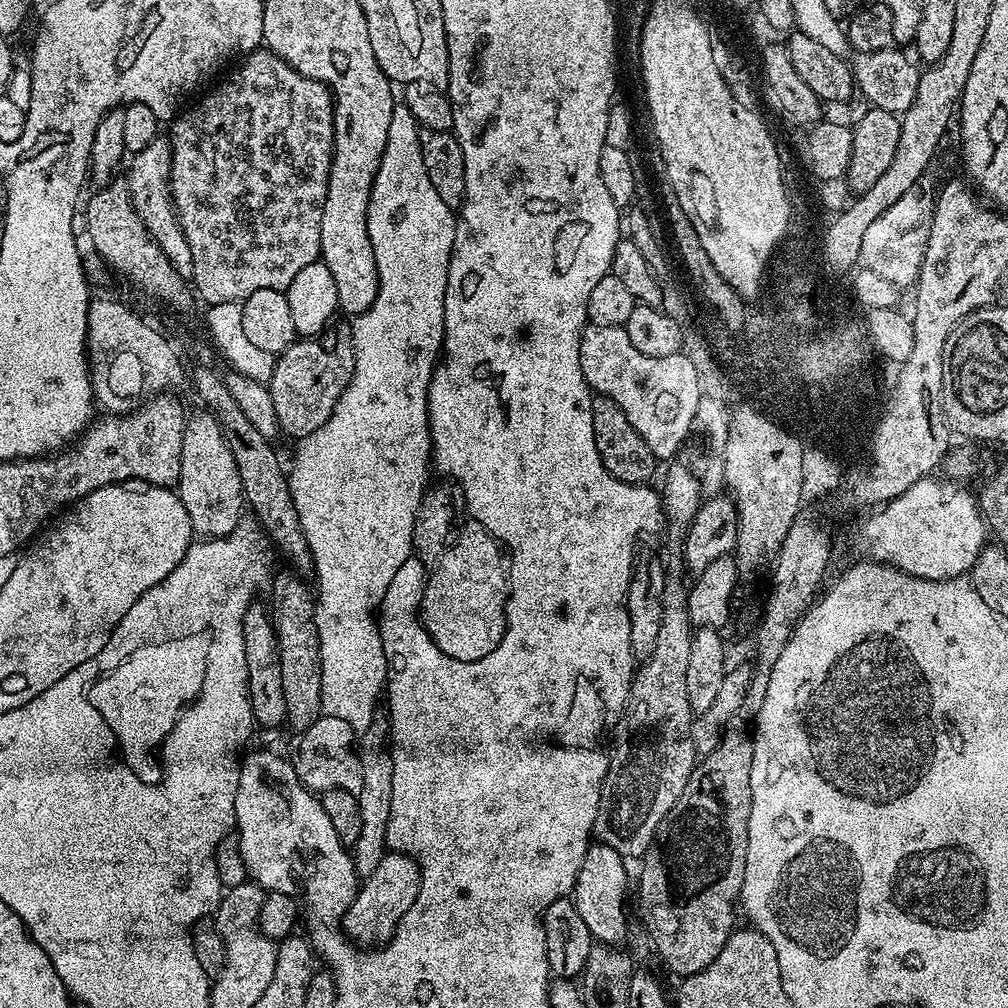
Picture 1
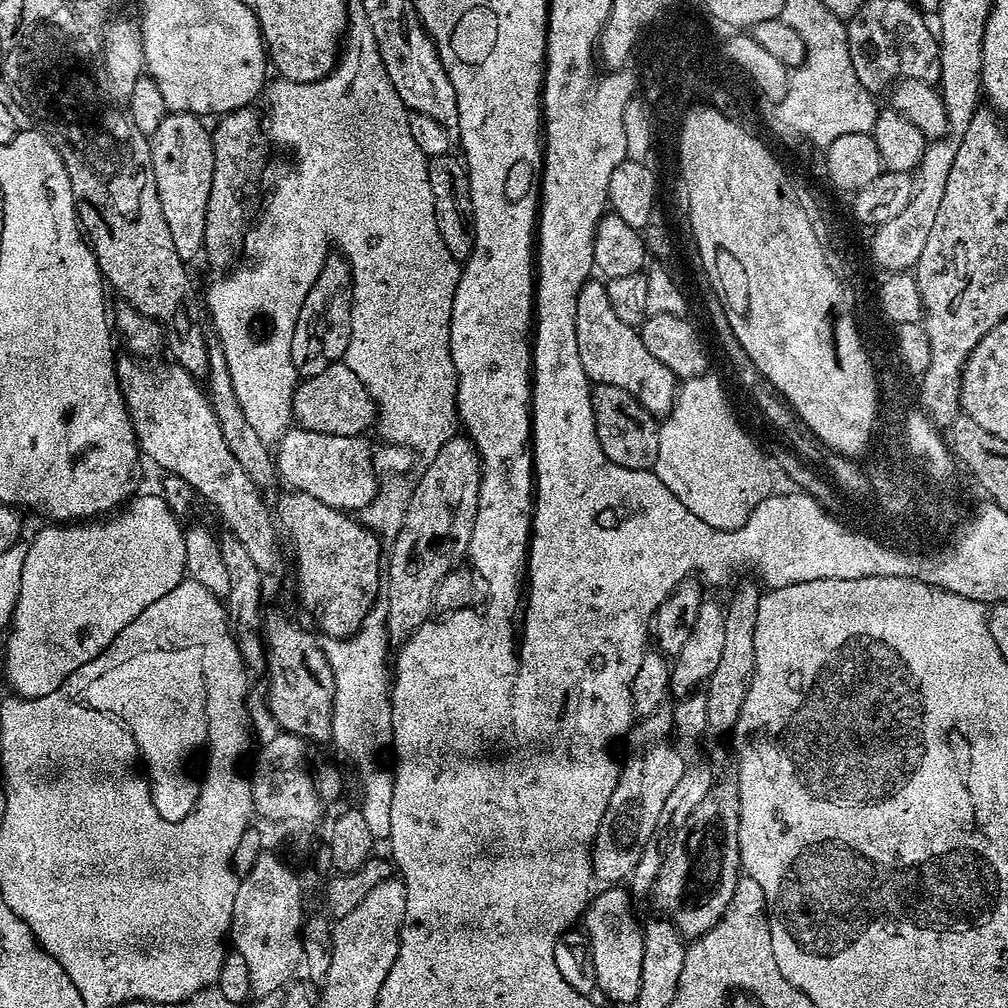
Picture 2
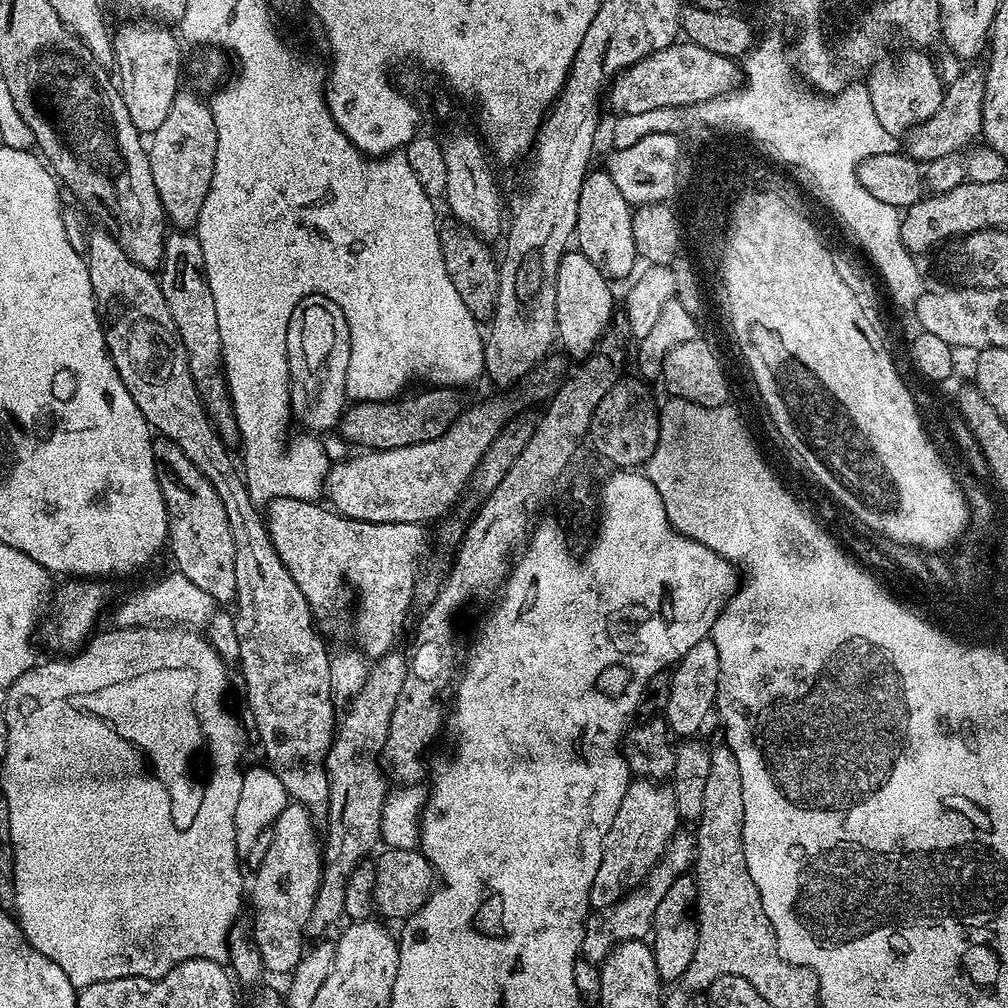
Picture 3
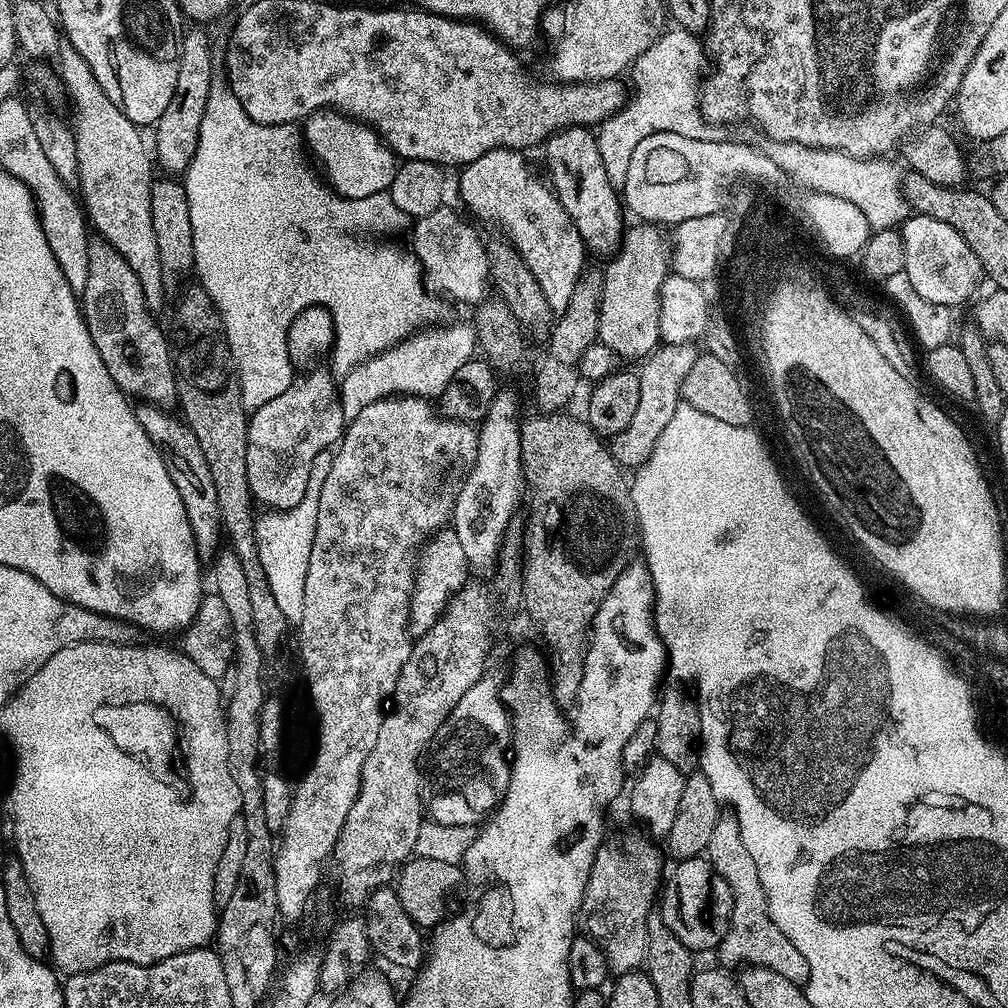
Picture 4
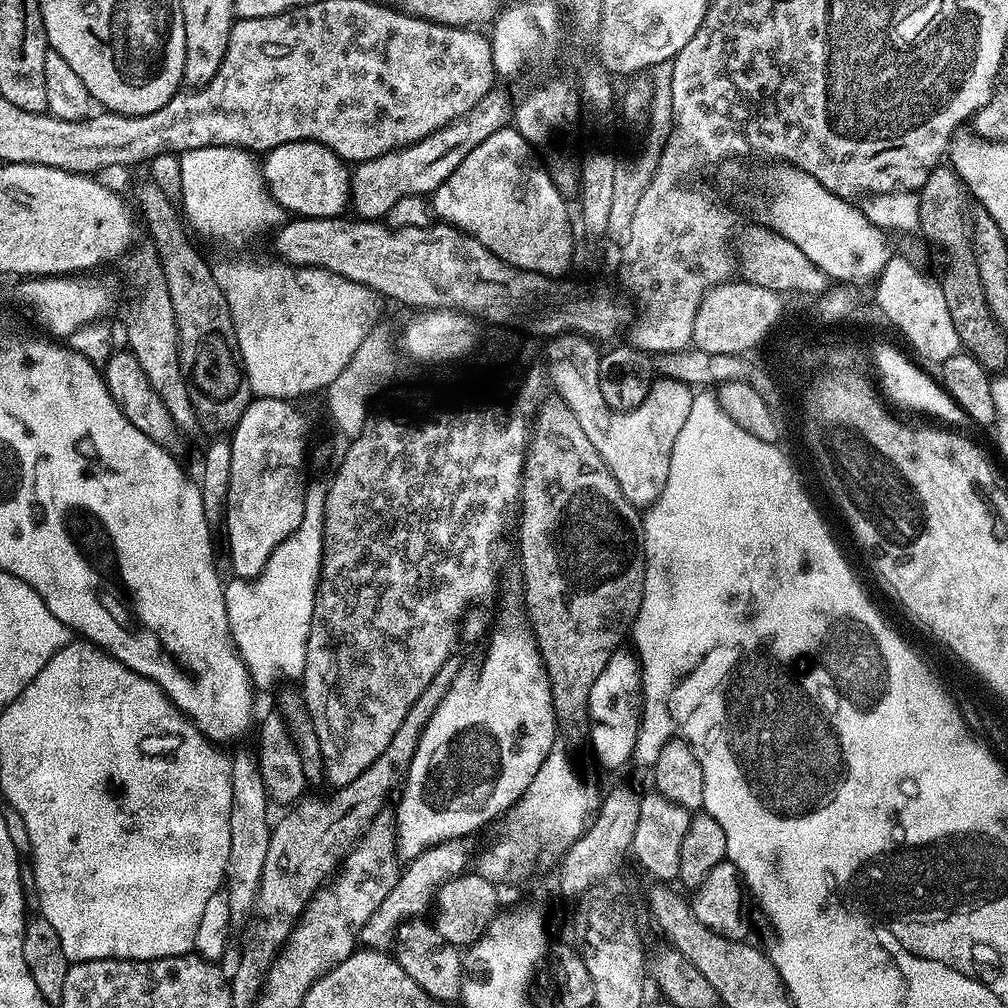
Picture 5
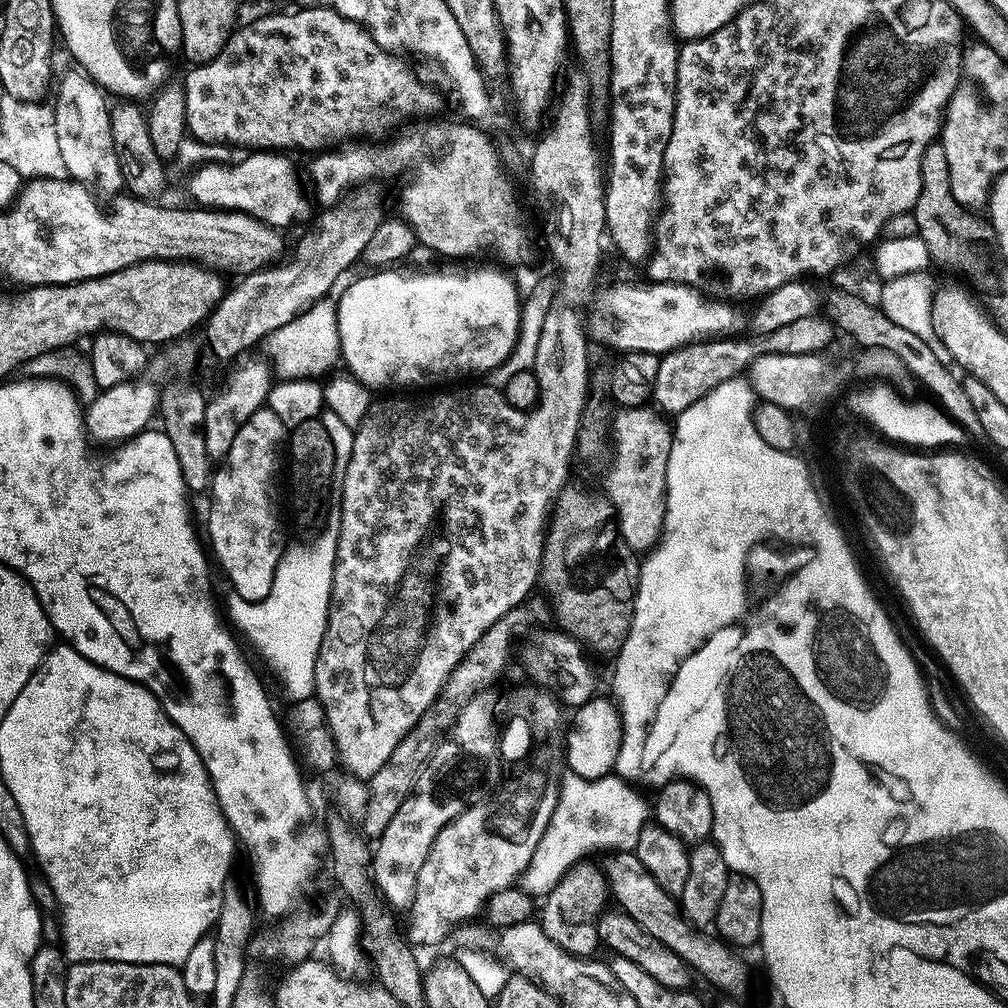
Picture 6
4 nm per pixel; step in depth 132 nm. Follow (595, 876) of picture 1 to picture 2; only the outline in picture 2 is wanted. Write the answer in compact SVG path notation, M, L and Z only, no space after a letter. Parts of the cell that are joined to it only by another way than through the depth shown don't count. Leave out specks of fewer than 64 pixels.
M608 886L600 891L604 892L597 891L589 899L582 917L582 928L588 937L592 955L596 986L614 1003L632 1006L635 1005L638 990L642 986L644 930L641 921L636 921L636 916L632 913L633 897L623 887Z

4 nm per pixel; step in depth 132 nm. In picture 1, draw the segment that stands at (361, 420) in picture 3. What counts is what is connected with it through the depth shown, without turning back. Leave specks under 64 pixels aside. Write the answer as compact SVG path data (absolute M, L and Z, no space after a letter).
M329 327L315 338L300 338L293 342L284 352L276 356L276 365L272 367L271 376L267 377L266 387L273 400L274 412L277 414L279 431L285 436L303 438L314 434L330 418L334 406L342 398L346 386L354 374L354 346L352 333L347 327Z

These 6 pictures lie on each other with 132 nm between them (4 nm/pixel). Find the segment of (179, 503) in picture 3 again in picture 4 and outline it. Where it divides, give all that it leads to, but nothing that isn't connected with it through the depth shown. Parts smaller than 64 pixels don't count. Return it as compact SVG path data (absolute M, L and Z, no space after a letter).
M143 402L137 403L135 409L142 430L146 430L150 442L154 442L154 446L166 462L170 482L174 482L178 494L182 494L180 505L186 506L186 518L190 518L190 530L194 534L196 552L201 561L211 561L222 544L222 525L218 494L214 490L214 478L210 478L210 466L206 466L206 454L202 454L202 446L198 446L194 430L190 430L190 426L184 423L179 415L173 414L169 409L160 408L157 404Z

